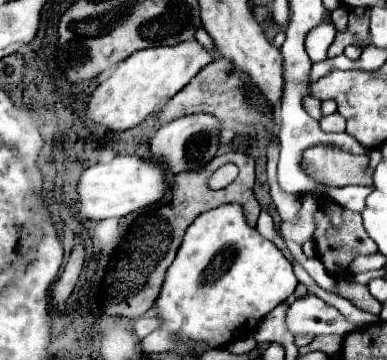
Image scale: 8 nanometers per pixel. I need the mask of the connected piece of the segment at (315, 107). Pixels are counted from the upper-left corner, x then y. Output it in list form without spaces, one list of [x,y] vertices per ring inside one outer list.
[[[304,97],[302,99],[302,103],[304,103],[304,109],[306,109],[306,113],[310,115],[310,117],[314,117],[314,119],[320,119],[322,117],[322,113],[320,113],[320,101],[318,99],[312,99],[312,97]]]

